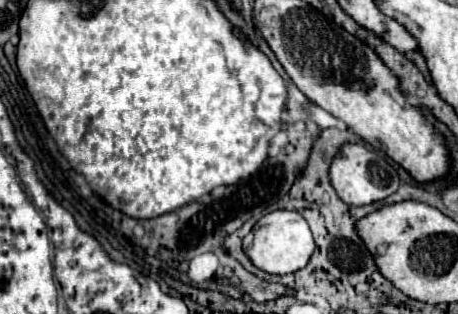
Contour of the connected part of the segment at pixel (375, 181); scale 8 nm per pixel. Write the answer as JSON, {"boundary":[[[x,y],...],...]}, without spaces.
{"boundary":[[[347,142],[339,148],[339,154],[333,158],[329,166],[329,180],[337,196],[351,206],[365,206],[365,204],[383,200],[391,196],[401,184],[397,170],[381,154],[369,150],[363,144],[353,144],[353,142]]]}

